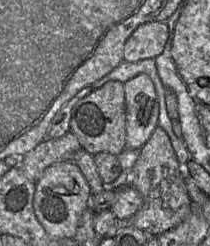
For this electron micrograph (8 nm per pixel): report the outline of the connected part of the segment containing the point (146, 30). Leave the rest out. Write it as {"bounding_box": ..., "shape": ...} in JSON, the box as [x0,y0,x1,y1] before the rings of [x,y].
{"bounding_box":[123,22,168,62],"shape":[[[149,22],[138,26],[124,45],[123,60],[137,62],[155,59],[163,52],[168,36],[166,22]]]}

